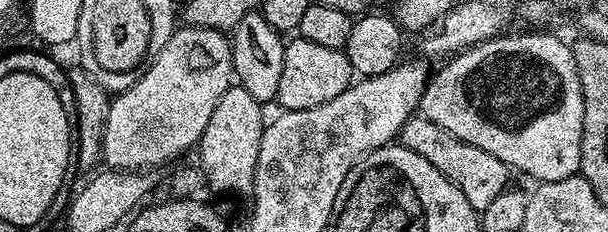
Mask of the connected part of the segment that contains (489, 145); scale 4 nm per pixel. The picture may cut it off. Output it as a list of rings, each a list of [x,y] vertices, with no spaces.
[[[510,34],[497,36],[455,53],[447,66],[435,69],[422,94],[421,117],[440,124],[444,132],[452,132],[484,152],[492,152],[508,168],[538,182],[564,180],[579,173],[580,140],[584,120],[584,92],[576,72],[576,60],[569,41],[554,34]]]

